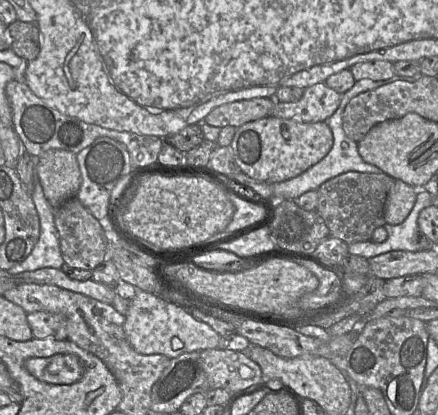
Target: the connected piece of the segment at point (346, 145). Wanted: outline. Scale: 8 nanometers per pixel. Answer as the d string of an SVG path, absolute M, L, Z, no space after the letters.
M393 75L387 79L373 80L373 79L360 79L355 81L354 85L342 94L340 104L336 111L326 120L326 123L330 127L333 134L333 146L330 152L314 166L310 167L308 170L304 171L300 175L291 178L286 181L282 181L273 184L273 201L285 200L285 199L297 199L303 193L311 190L317 190L324 182L327 180L338 176L347 171L360 171L360 172L370 172L379 173L382 172L377 166L369 164L363 160L358 152L357 142L350 139L344 132L342 127L342 116L343 111L349 102L349 100L360 92L374 89L376 87L385 85L387 83L396 80L406 80L414 81L417 76L403 76L403 75Z

